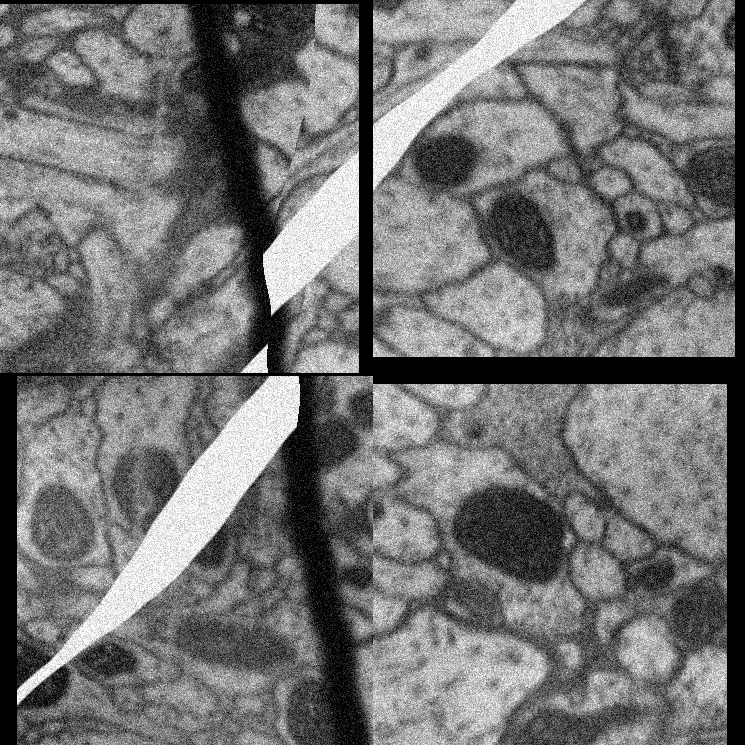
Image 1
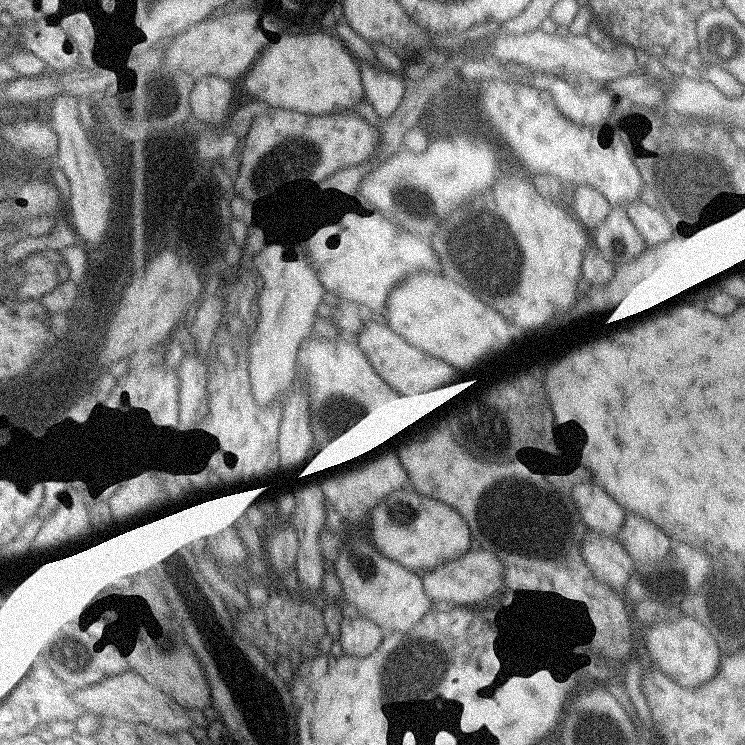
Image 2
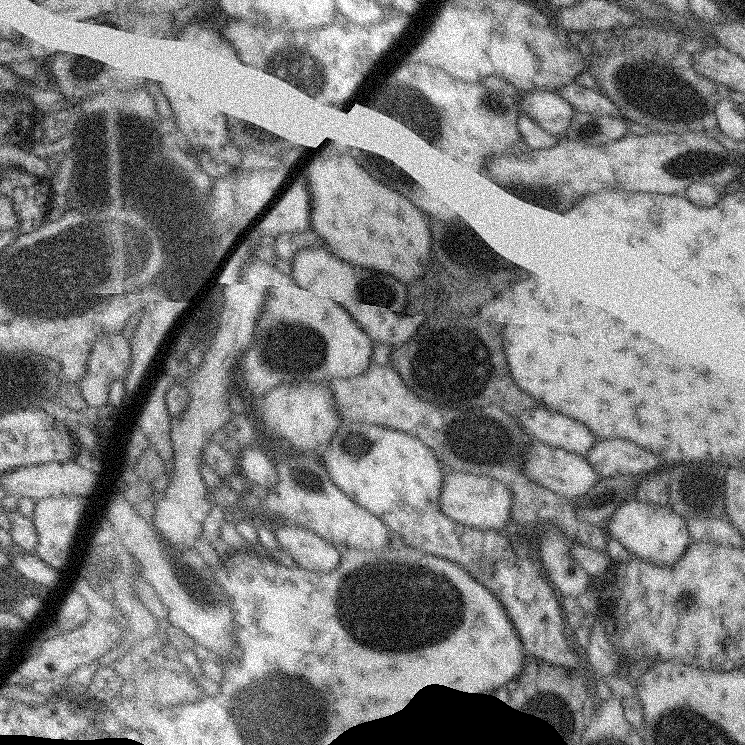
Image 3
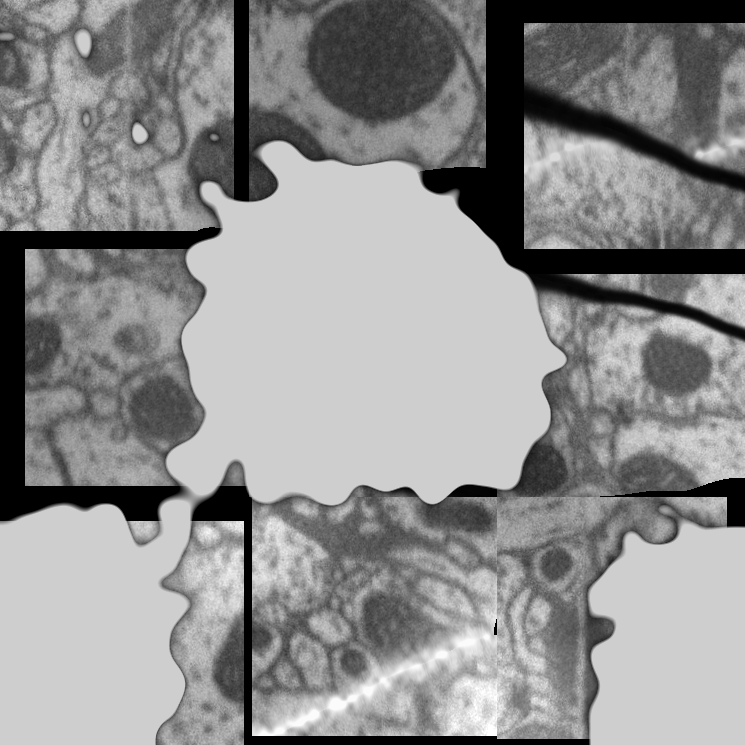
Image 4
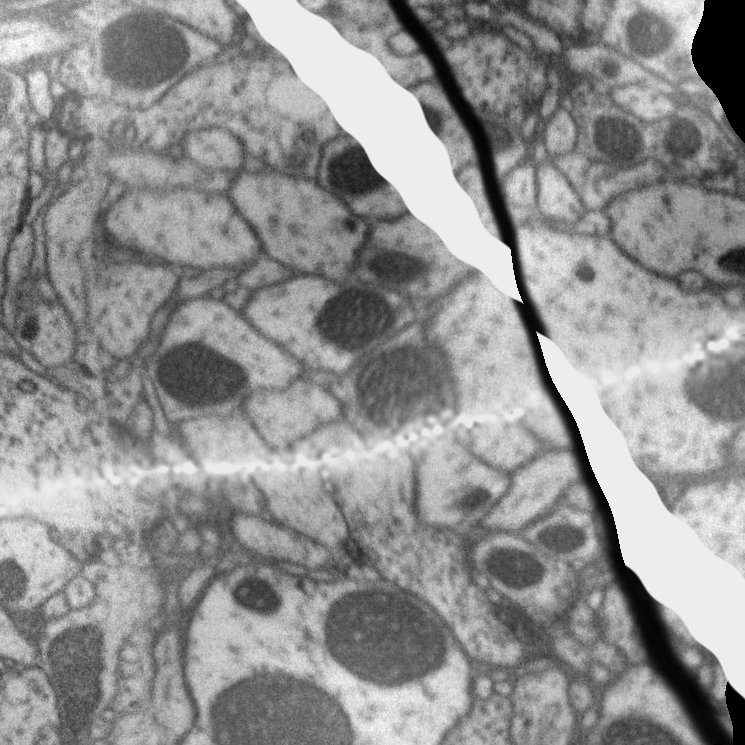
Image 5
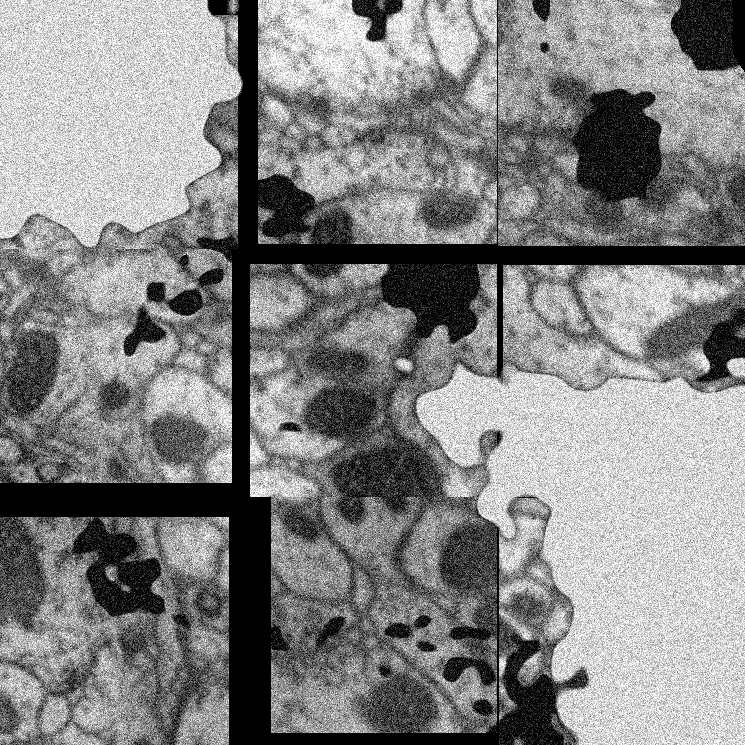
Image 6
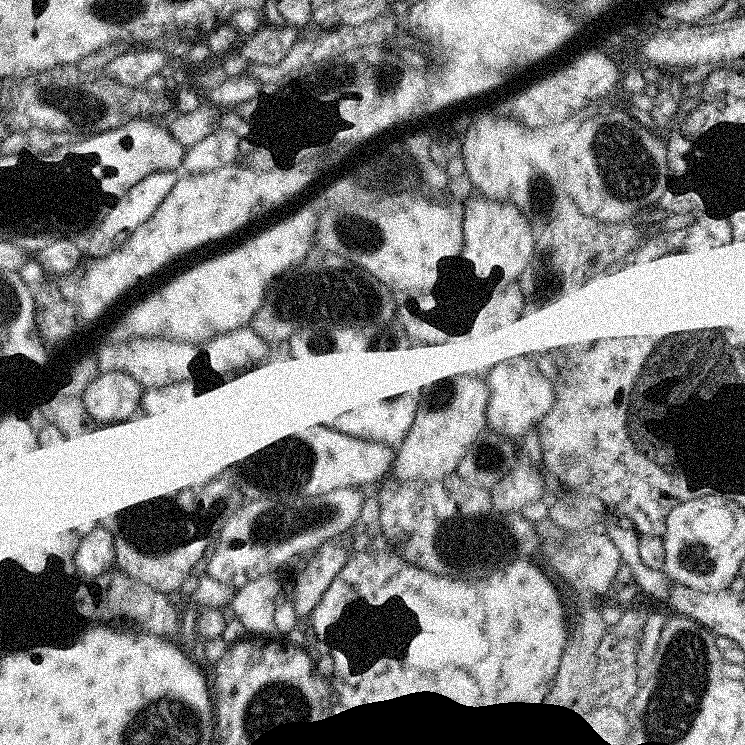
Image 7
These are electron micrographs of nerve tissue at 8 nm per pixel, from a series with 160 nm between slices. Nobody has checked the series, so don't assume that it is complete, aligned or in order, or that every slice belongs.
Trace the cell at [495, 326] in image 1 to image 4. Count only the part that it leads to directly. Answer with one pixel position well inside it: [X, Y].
[113, 473]

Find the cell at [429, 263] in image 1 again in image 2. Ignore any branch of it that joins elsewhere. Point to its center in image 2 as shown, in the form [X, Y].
[355, 249]

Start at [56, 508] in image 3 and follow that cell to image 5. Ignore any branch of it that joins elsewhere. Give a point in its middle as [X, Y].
[25, 568]

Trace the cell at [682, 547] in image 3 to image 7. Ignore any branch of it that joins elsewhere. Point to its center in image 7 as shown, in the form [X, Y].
[115, 395]

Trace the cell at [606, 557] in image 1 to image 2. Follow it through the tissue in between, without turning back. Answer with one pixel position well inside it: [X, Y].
[612, 563]

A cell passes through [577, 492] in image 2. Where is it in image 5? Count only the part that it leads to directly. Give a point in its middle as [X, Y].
[503, 447]

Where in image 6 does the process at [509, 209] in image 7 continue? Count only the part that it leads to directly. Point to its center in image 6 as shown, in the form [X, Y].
[186, 416]

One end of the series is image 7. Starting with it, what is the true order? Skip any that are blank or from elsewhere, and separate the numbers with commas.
7, 6, 5, 4, 3, 2, 1

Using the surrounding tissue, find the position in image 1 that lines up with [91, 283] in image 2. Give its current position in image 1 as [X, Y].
[77, 247]

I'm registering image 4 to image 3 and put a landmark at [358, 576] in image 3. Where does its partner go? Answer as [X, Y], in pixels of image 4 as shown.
[356, 19]

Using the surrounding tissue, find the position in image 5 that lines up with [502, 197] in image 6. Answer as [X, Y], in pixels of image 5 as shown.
[525, 113]

